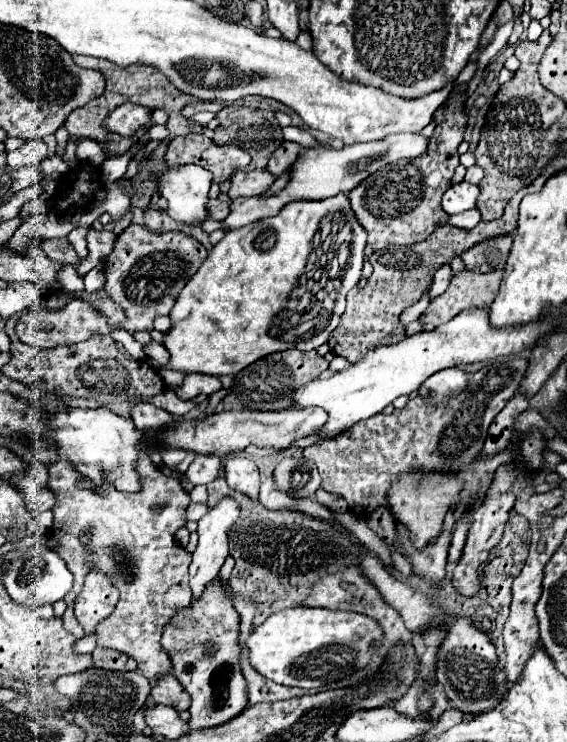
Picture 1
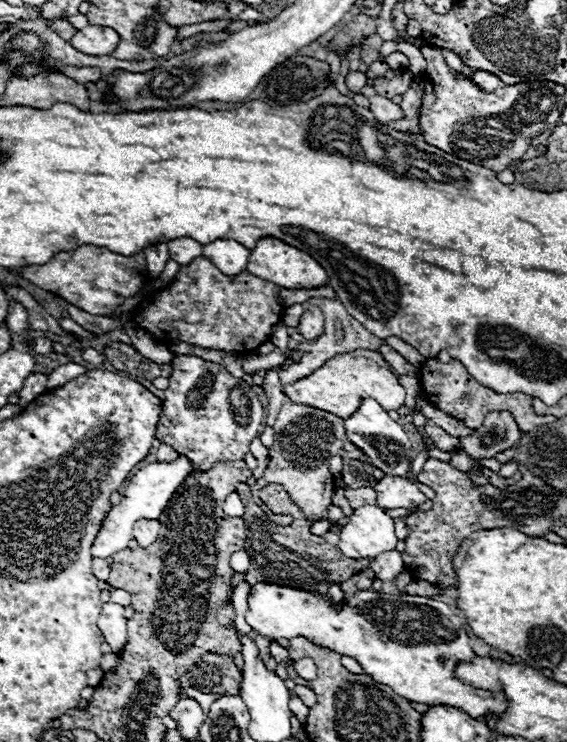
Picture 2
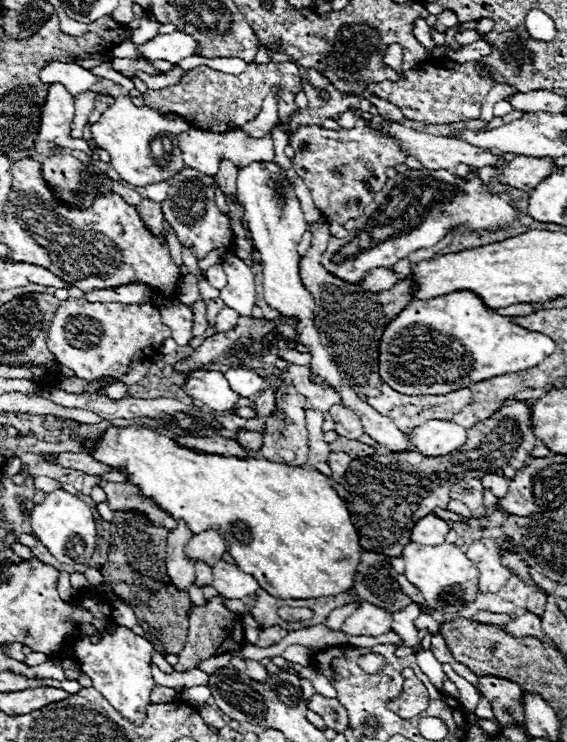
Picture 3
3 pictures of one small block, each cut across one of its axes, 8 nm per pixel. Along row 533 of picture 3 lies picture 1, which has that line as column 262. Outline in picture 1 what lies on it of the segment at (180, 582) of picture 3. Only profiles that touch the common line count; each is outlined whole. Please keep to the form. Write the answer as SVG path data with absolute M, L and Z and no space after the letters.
M252 170L252 172L236 172L232 176L232 186L230 186L230 200L234 198L252 198L262 194L270 184L274 176L268 170Z

